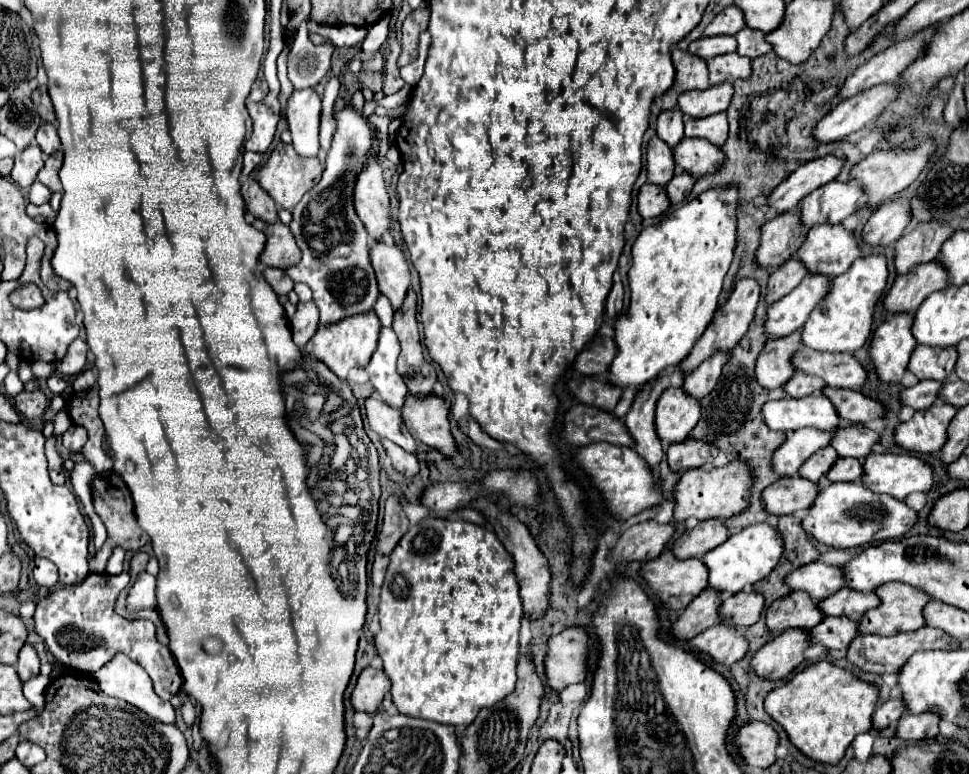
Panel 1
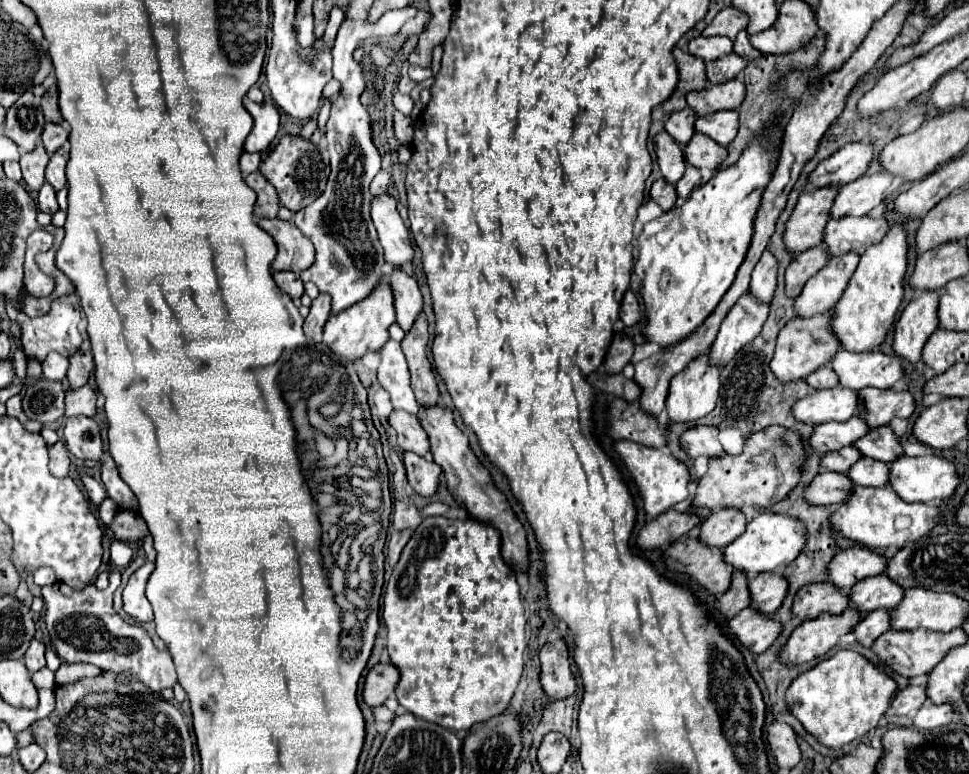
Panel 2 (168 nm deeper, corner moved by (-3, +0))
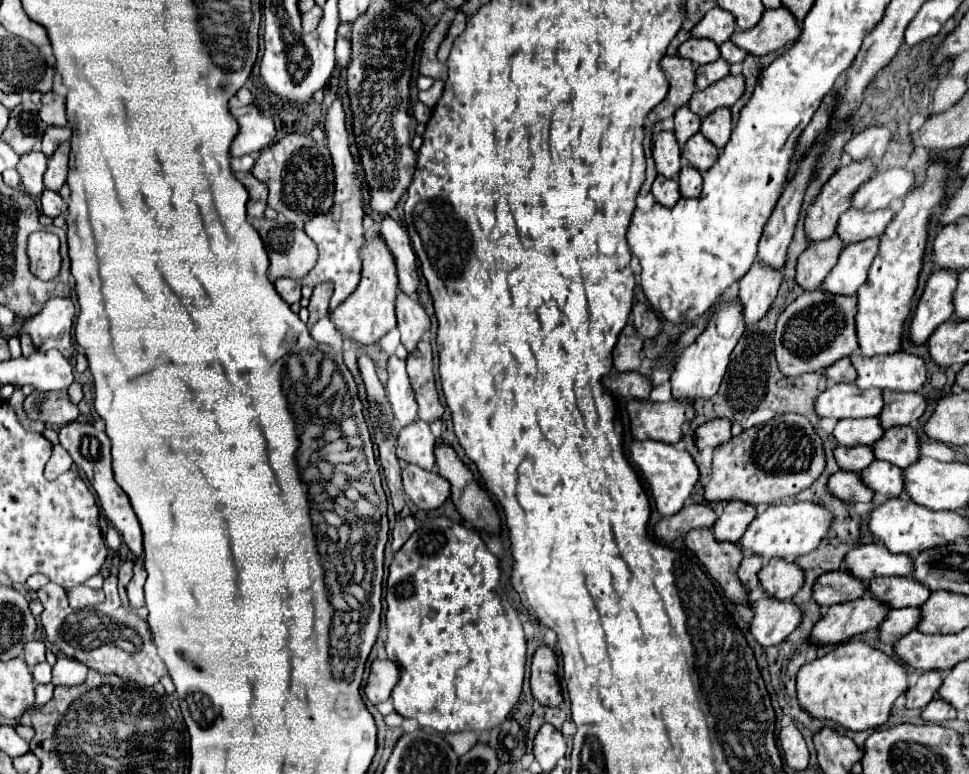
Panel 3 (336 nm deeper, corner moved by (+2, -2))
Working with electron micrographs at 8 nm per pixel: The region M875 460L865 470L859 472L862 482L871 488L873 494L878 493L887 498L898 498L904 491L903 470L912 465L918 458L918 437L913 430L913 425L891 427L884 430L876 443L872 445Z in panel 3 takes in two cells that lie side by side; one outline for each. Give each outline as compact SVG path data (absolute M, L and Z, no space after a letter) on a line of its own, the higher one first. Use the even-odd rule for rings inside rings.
M913 425L891 427L884 430L872 448L875 459L892 463L902 470L917 461L918 437Z
M873 460L865 470L859 472L859 476L873 494L898 498L904 491L903 470L887 461Z

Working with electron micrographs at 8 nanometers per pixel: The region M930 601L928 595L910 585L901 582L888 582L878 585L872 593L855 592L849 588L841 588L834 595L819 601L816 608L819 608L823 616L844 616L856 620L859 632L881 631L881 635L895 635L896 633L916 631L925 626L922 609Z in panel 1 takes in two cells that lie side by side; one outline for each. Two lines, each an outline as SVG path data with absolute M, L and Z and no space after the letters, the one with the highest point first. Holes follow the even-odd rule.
M888 582L878 585L874 594L880 603L857 620L858 633L881 631L881 635L895 635L925 626L922 609L930 601L926 593L901 582Z
M841 588L834 595L819 601L816 608L819 608L823 616L844 616L857 621L863 613L874 609L879 603L879 597L876 597L874 592L866 594Z

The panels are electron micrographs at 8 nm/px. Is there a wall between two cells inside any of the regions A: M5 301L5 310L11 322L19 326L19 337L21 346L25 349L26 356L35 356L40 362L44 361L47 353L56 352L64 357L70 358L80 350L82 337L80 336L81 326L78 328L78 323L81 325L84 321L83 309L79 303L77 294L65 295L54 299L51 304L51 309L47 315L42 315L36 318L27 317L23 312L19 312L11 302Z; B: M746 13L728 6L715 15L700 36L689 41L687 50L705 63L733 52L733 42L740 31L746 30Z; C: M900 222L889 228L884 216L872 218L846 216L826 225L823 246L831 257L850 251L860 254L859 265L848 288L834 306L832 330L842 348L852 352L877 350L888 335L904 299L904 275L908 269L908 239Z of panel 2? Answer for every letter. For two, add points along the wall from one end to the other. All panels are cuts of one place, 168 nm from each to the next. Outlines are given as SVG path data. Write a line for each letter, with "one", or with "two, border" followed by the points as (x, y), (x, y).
A: one
B: two, border (701, 33), (703, 36), (727, 36), (733, 41)
C: two, border (889, 228), (881, 239), (870, 246), (861, 256)

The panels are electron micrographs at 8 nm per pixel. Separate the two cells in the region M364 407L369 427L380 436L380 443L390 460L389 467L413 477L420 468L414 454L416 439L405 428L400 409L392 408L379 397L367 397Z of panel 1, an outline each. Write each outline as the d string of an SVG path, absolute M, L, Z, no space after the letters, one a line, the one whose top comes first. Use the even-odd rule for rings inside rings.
M367 397L364 407L369 427L379 434L380 438L396 443L407 452L416 451L416 439L405 428L400 409L392 408L379 397Z
M380 438L380 443L387 453L389 461L389 467L394 468L398 473L407 477L413 477L419 472L418 459L414 453L405 451L405 449L396 445L385 438Z

